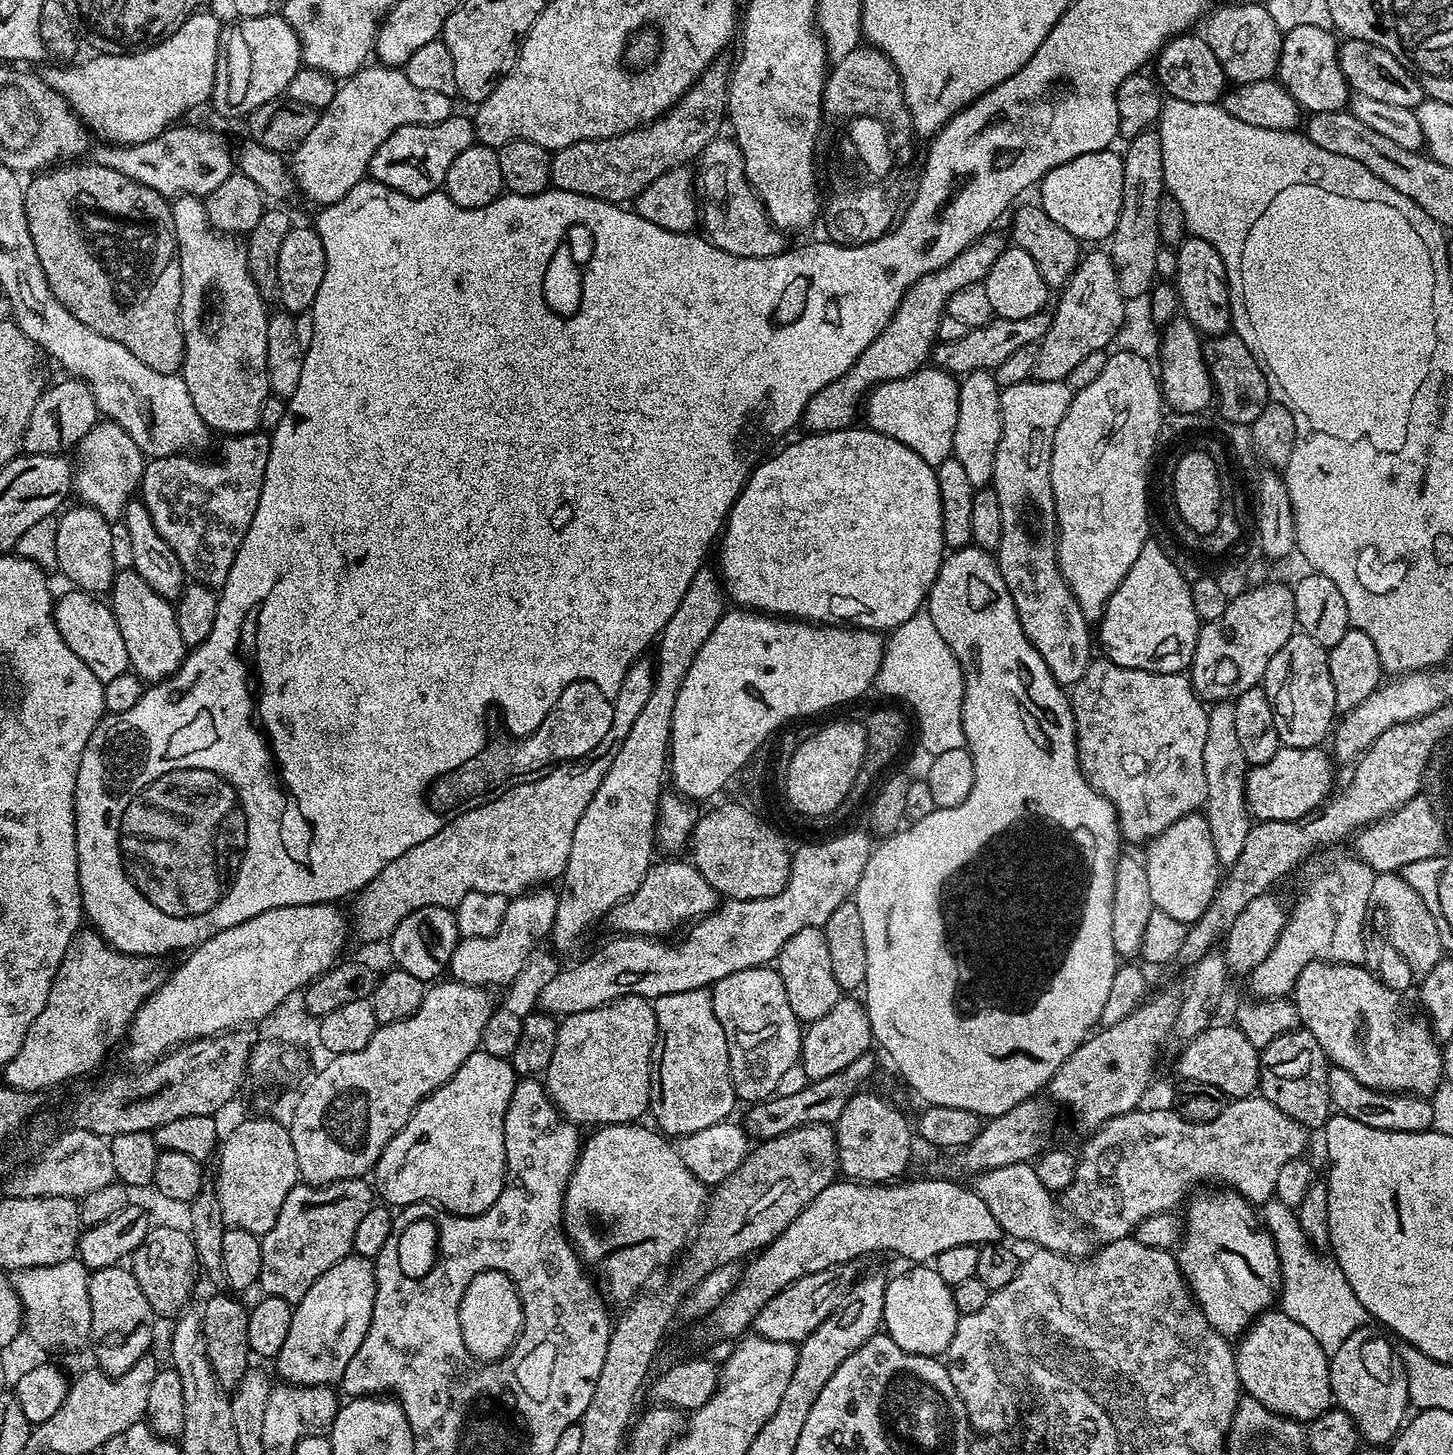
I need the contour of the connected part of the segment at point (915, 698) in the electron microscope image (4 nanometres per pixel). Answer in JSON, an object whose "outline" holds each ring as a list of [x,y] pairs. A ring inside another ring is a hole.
{"outline":[[[926,610],[906,618],[906,622],[902,622],[902,626],[898,626],[887,637],[874,688],[875,691],[905,700],[912,707],[920,723],[920,744],[928,751],[929,757],[965,747],[962,730],[964,675],[958,658],[954,658],[950,646],[946,646],[942,634],[938,634],[934,618],[930,618]]]}

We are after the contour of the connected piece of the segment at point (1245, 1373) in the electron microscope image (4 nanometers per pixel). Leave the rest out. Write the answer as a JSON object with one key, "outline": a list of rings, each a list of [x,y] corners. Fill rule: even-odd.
{"outline":[[[1285,1312],[1262,1313],[1239,1337],[1234,1351],[1241,1389],[1270,1411],[1289,1420],[1311,1422],[1333,1407],[1329,1353],[1322,1350],[1318,1338],[1314,1338],[1310,1330],[1298,1326]]]}

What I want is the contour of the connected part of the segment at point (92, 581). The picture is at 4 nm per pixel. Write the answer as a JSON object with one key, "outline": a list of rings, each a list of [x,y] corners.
{"outline":[[[87,506],[65,507],[58,516],[58,562],[56,568],[66,579],[69,585],[75,586],[79,591],[93,594],[104,594],[111,589],[112,579],[116,576],[118,565],[116,556],[112,553],[112,528],[110,521],[96,508]]]}

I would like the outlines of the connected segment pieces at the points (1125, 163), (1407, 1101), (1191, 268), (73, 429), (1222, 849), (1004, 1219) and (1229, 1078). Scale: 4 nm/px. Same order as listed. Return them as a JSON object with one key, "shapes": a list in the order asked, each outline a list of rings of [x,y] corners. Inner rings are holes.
{"shapes":[[[[1149,130],[1133,136],[1127,144],[1128,149],[1122,152],[1122,210],[1118,214],[1118,226],[1110,237],[1110,255],[1118,274],[1120,292],[1125,301],[1132,302],[1139,296],[1147,297],[1158,276],[1156,263],[1162,246],[1158,234],[1158,206],[1166,189],[1159,131]]],[[[1332,1066],[1328,1070],[1328,1093],[1333,1109],[1341,1116],[1354,1118],[1354,1122],[1363,1122],[1378,1130],[1391,1132],[1427,1132],[1433,1127],[1436,1112],[1432,1109],[1433,1101],[1422,1096],[1401,1094],[1399,1092],[1379,1092],[1366,1087],[1354,1074]]],[[[1189,235],[1176,248],[1176,275],[1174,277],[1174,287],[1178,297],[1178,308],[1183,319],[1189,320],[1192,327],[1205,337],[1221,336],[1223,332],[1229,331],[1233,327],[1232,307],[1230,306],[1230,290],[1228,289],[1228,279],[1226,278],[1226,266],[1214,250],[1210,242],[1202,238]]],[[[75,378],[64,379],[68,380],[58,381],[53,388],[52,385],[45,387],[43,394],[38,398],[30,414],[28,428],[24,432],[22,448],[25,453],[43,456],[67,453],[75,449],[82,438],[86,438],[86,434],[98,423],[94,394],[88,389],[88,384]]],[[[1228,698],[1213,703],[1208,708],[1206,747],[1202,753],[1202,770],[1206,770],[1206,798],[1202,805],[1202,815],[1210,826],[1214,854],[1222,866],[1231,866],[1234,862],[1238,862],[1242,854],[1242,845],[1246,842],[1246,834],[1250,834],[1254,823],[1246,798],[1250,765],[1246,754],[1242,754],[1242,746],[1238,742],[1235,709],[1235,703]]],[[[1031,1163],[998,1166],[998,1170],[979,1173],[977,1180],[980,1181],[975,1181],[976,1193],[980,1195],[982,1202],[986,1202],[990,1214],[998,1218],[998,1226],[1005,1237],[1029,1240],[1032,1246],[1073,1258],[1087,1257],[1093,1251],[1093,1241],[1089,1233],[1083,1227],[1065,1219],[1057,1197],[1049,1192],[1046,1186],[1042,1186]]],[[[1213,1023],[1211,1027],[1202,1031],[1181,1049],[1181,1056],[1178,1060],[1178,1072],[1183,1081],[1203,1083],[1210,1086],[1217,1093],[1225,1092],[1228,1098],[1239,1098],[1253,1095],[1260,1087],[1260,1052],[1242,1034],[1242,1030],[1236,1027],[1235,1023],[1228,1024]]]]}

